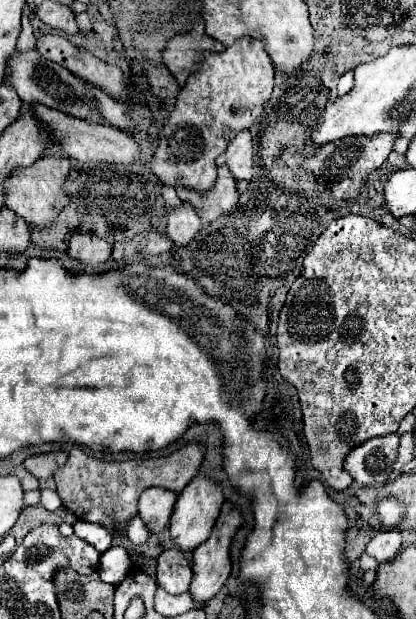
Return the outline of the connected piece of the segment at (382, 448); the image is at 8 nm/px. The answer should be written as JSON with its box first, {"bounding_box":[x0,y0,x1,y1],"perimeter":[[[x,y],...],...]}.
{"bounding_box":[344,433,400,485],"perimeter":[[[396,433],[368,439],[348,453],[344,469],[360,485],[382,485],[386,483],[392,467],[398,459],[400,437]]]}

